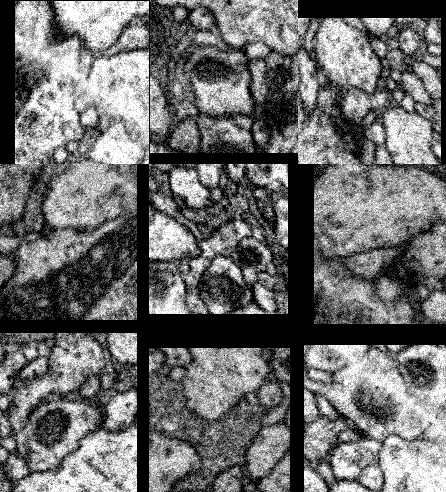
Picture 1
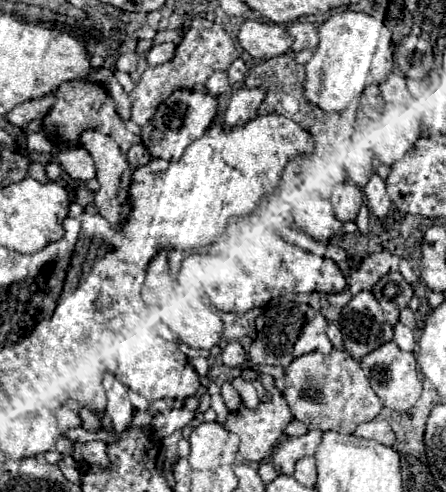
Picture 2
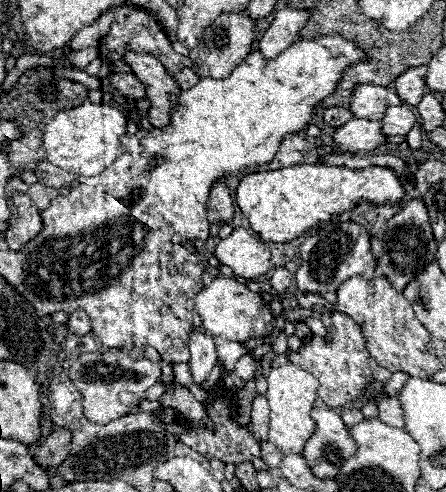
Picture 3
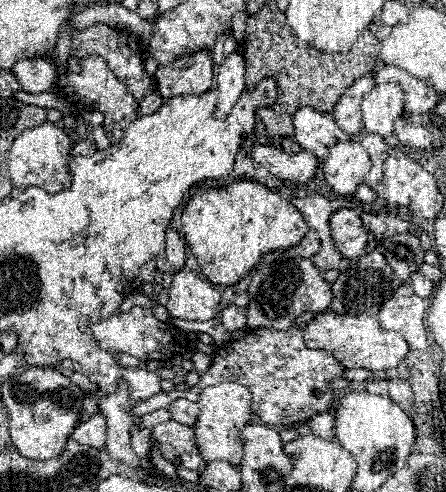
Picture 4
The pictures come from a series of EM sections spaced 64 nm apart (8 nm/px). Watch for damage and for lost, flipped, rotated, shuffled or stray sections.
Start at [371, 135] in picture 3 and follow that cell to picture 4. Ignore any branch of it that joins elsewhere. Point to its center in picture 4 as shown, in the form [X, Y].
[294, 168]

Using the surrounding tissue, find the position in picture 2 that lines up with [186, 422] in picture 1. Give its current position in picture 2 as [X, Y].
[307, 106]

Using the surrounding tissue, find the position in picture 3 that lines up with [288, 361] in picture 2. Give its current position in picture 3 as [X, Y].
[333, 287]

